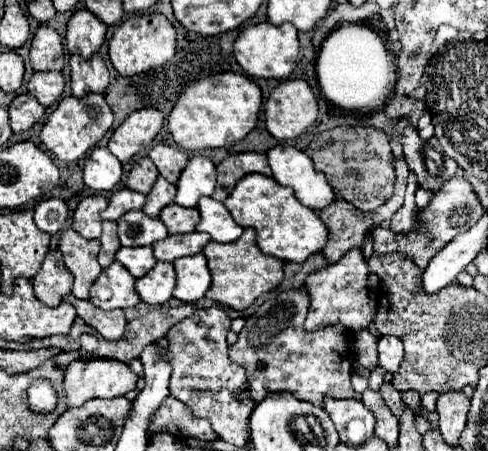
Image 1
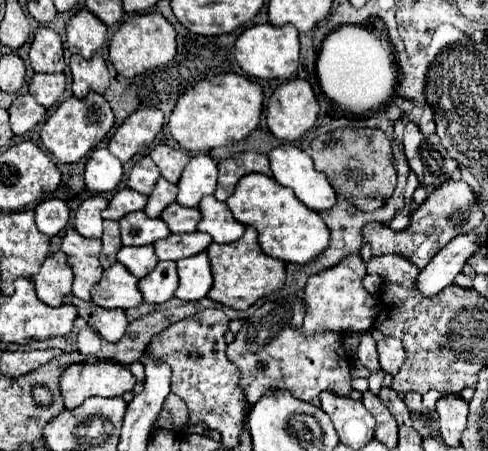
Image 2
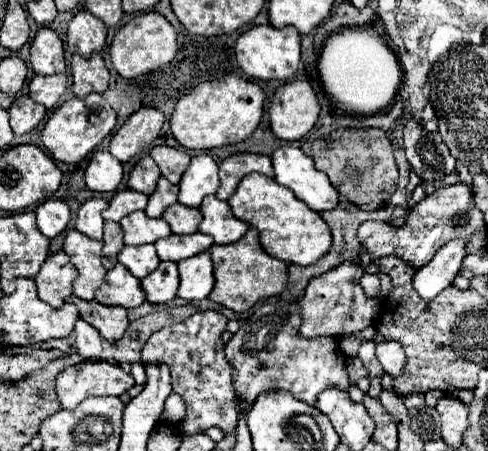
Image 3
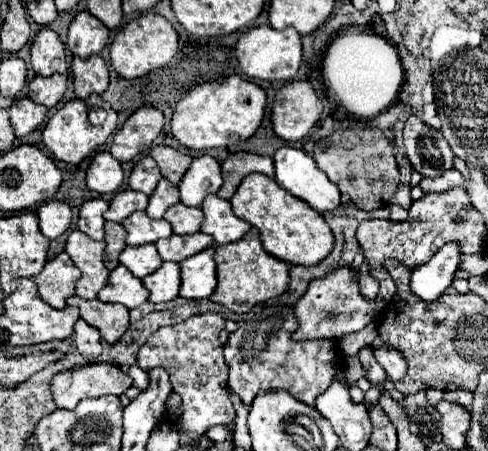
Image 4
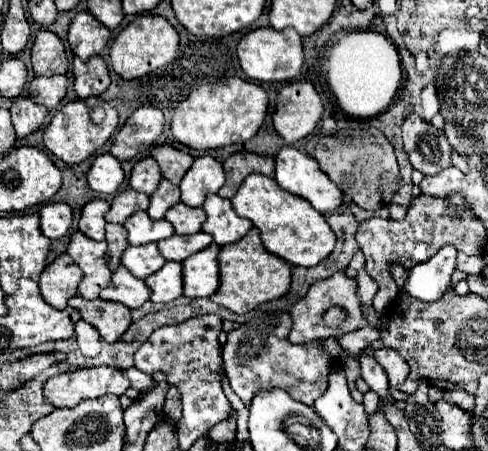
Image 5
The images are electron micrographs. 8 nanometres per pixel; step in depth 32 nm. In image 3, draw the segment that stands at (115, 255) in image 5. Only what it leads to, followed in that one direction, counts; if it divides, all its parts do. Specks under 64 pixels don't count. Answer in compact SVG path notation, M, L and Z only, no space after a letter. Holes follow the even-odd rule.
M104 222L104 248L102 248L102 266L112 268L118 260L118 252L124 248L122 242L122 228L118 222Z

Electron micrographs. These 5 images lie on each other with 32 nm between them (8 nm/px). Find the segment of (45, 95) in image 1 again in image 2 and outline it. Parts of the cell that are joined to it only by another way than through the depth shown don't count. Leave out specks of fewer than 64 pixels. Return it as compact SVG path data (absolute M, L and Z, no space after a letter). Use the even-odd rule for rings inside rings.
M34 74L30 80L30 94L42 104L44 108L50 108L58 102L58 98L64 92L66 78L64 74Z

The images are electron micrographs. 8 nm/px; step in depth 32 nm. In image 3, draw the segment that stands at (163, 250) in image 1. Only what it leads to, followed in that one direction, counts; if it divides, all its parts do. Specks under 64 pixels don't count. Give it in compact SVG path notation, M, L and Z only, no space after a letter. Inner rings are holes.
M196 232L196 234L184 234L184 236L170 234L168 238L158 240L154 246L156 246L156 254L160 260L180 262L184 258L190 258L190 256L196 256L208 250L212 244L214 244L212 236Z

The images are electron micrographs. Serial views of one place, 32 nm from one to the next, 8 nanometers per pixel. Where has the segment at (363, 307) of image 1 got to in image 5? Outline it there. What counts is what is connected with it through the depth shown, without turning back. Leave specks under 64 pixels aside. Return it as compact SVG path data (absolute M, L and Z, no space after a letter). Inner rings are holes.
M344 270L332 274L330 278L326 280L316 280L310 284L308 292L304 298L300 298L294 306L292 306L292 320L294 320L294 328L290 332L290 340L294 344L300 344L300 342L308 342L308 340L324 340L324 338L340 338L342 334L348 334L348 332L354 332L358 328L362 328L366 324L366 318L362 314L362 300L358 296L358 286L356 286L356 280L354 278L348 278ZM328 308L342 308L346 312L346 320L342 326L328 326L324 322L324 314Z

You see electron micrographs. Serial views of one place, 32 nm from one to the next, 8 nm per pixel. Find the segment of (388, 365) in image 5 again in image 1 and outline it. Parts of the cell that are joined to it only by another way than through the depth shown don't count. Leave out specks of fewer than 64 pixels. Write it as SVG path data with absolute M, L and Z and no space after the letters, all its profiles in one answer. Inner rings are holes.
M382 336L378 342L378 364L386 372L396 372L400 368L400 362L404 358L404 346L402 340L396 336Z

